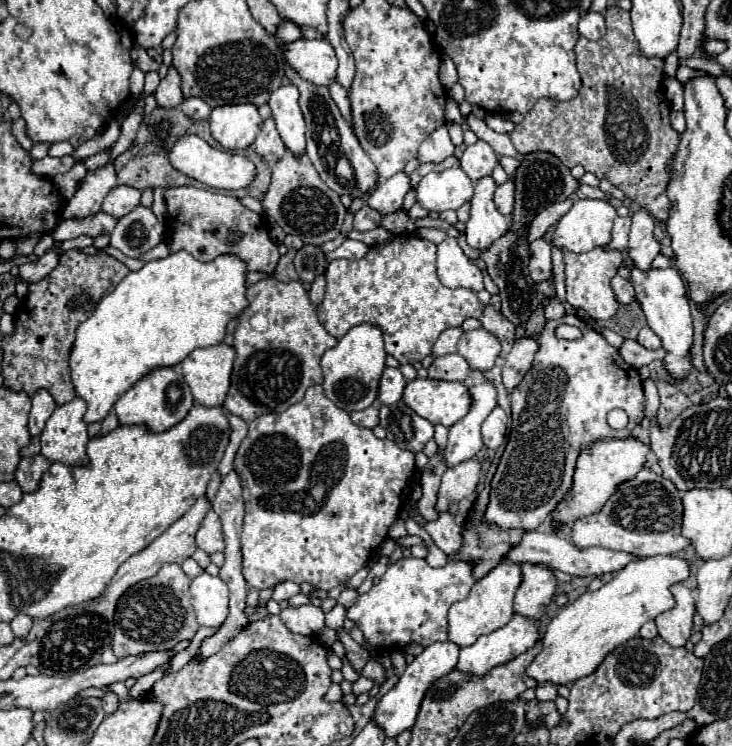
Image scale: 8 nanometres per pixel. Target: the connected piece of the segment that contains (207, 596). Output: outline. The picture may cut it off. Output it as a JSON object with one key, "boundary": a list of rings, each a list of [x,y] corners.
{"boundary":[[[207,572],[195,576],[191,582],[191,604],[201,626],[219,628],[227,618],[227,602],[229,590],[219,576],[209,576]]]}

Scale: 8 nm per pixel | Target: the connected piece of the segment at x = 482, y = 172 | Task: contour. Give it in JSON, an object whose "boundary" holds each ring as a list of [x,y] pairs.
{"boundary":[[[477,140],[473,146],[465,148],[459,162],[461,162],[461,168],[465,170],[465,174],[473,182],[477,182],[481,176],[487,176],[493,172],[493,168],[499,162],[499,156],[495,154],[495,150],[487,142]]]}

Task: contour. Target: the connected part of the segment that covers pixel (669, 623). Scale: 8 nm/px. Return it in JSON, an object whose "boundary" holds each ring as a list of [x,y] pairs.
{"boundary":[[[673,584],[671,594],[675,598],[675,606],[655,618],[659,636],[671,646],[685,646],[691,636],[693,612],[695,612],[695,594],[683,584]]]}

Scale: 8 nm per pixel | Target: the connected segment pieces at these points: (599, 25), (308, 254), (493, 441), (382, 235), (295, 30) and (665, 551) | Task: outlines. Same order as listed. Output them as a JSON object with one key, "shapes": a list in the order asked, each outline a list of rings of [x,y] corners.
{"shapes":[[[[587,12],[579,20],[579,34],[587,40],[599,40],[605,34],[605,18],[599,12]]],[[[303,246],[295,254],[295,270],[299,274],[299,280],[313,282],[315,276],[323,274],[327,268],[325,254],[317,246]]],[[[497,406],[481,426],[483,444],[489,448],[499,448],[505,440],[505,430],[507,430],[507,414],[501,406]]],[[[375,228],[375,230],[369,230],[369,232],[357,232],[357,230],[351,230],[351,232],[347,234],[347,238],[361,240],[361,242],[365,242],[367,246],[373,246],[373,244],[379,244],[379,242],[385,242],[385,240],[393,238],[393,234],[389,234],[385,228]]],[[[283,20],[283,24],[279,26],[277,36],[279,36],[283,42],[293,42],[295,38],[301,38],[301,30],[299,30],[299,26],[297,26],[297,24]]],[[[643,468],[635,478],[621,482],[599,512],[575,520],[571,528],[571,542],[581,550],[601,546],[641,558],[671,556],[689,546],[689,540],[681,536],[681,516],[681,492],[675,484],[653,470]]]]}

